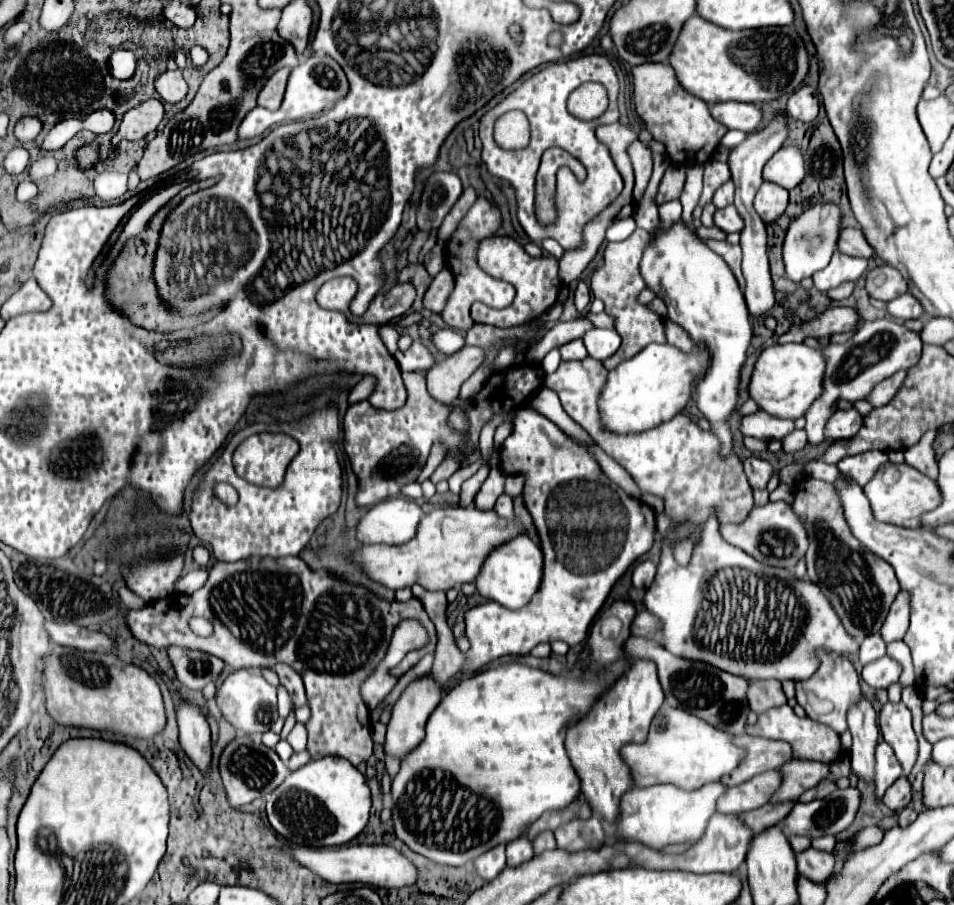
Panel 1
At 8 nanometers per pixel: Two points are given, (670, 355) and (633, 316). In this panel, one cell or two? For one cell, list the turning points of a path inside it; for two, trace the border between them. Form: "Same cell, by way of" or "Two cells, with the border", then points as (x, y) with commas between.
Two cells, with the border (609, 371), (616, 369), (623, 361), (638, 355), (647, 345), (666, 342)

